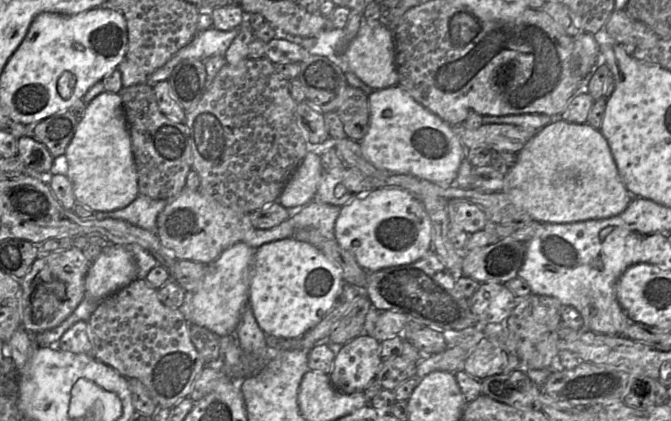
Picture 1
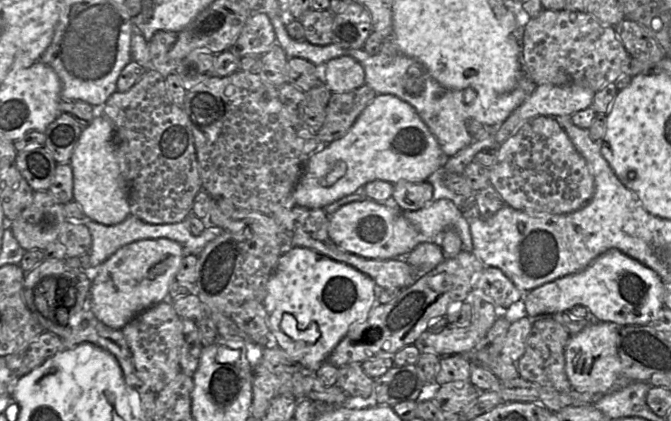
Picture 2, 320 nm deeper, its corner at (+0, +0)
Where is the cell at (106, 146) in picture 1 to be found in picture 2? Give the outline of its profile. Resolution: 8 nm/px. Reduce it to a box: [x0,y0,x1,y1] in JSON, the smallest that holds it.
[69,114,131,225]

